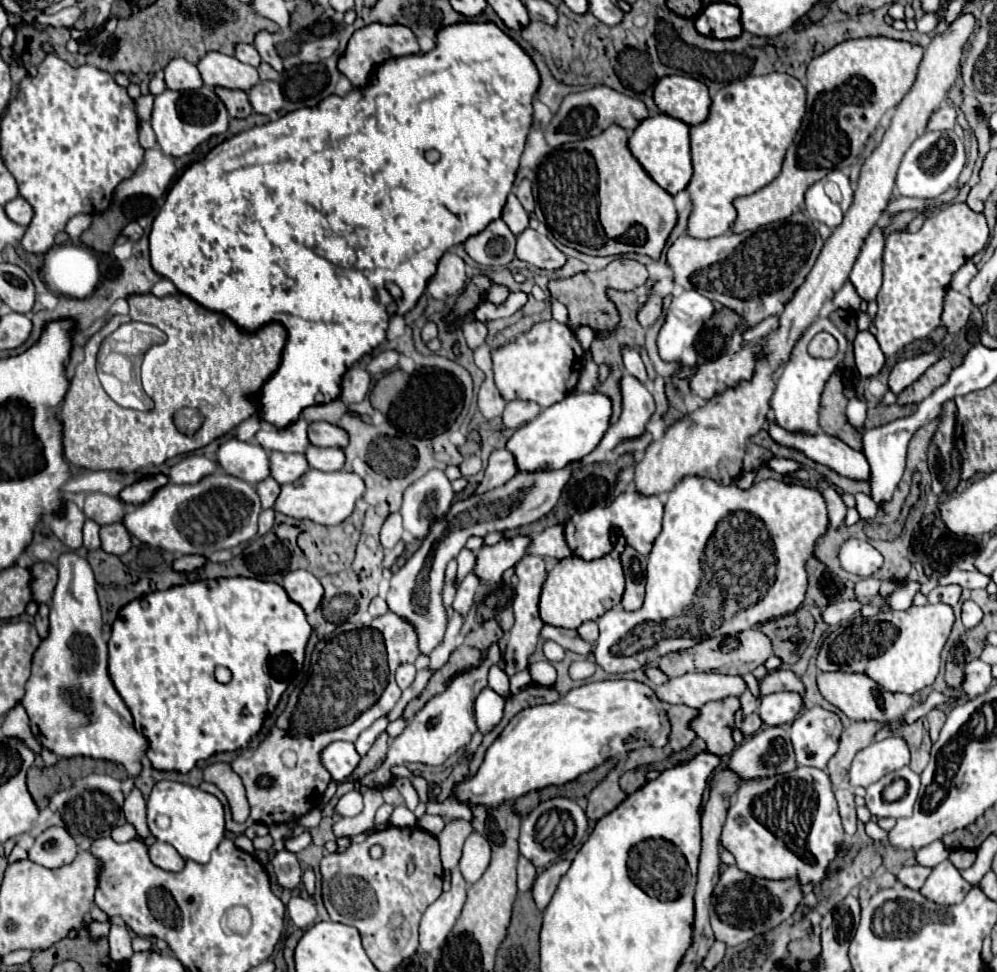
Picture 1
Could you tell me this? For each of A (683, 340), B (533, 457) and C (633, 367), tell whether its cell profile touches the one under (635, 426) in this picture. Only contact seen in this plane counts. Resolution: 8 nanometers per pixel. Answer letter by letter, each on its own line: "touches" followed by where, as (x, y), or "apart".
A: apart
B: touches (598, 443)
C: touches (636, 378)

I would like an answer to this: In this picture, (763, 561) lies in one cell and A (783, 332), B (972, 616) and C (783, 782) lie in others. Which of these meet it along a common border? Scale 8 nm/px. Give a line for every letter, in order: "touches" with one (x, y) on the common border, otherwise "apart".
A: touches (702, 477)
B: apart
C: apart

